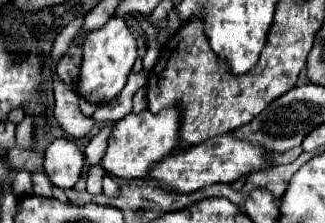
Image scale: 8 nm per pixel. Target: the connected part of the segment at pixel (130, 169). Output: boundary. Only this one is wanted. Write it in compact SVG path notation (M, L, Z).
M180 103L160 111L158 115L146 109L142 113L130 113L124 119L120 119L108 139L108 151L102 159L102 167L108 173L116 177L124 177L124 179L146 177L150 165L162 159L164 155L168 155L180 143L180 113L178 111L180 111Z

